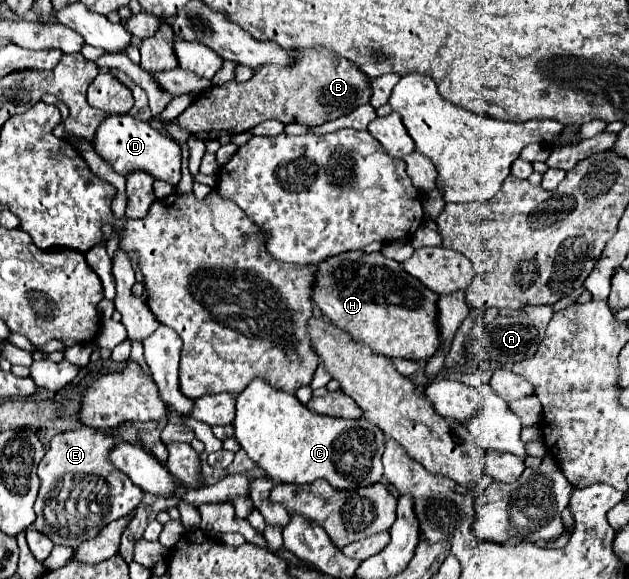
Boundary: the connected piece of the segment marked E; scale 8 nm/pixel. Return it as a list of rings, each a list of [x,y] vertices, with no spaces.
[[[122,423],[114,429],[80,427],[52,437],[46,455],[38,465],[42,483],[34,503],[34,511],[38,515],[34,529],[48,535],[56,545],[76,549],[84,541],[94,539],[108,523],[134,511],[142,503],[144,491],[130,483],[130,477],[120,473],[108,461],[108,453],[118,441],[142,445],[138,427],[134,427],[134,423]]]

